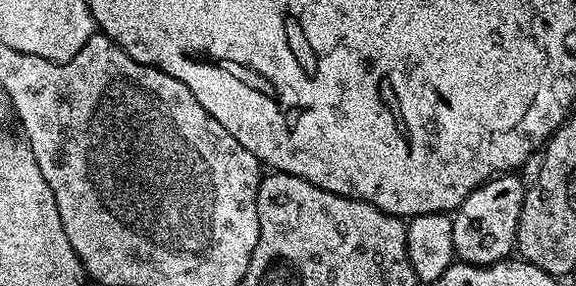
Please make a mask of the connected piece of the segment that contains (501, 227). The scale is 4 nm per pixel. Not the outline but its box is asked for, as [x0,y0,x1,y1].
[452,173,526,265]

